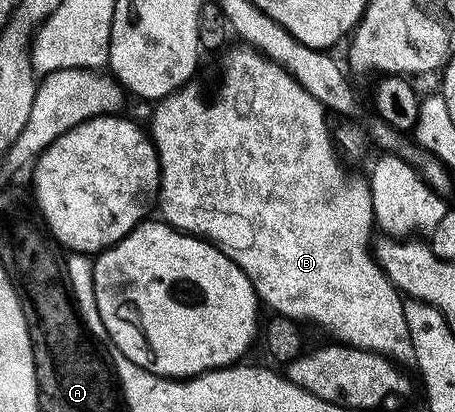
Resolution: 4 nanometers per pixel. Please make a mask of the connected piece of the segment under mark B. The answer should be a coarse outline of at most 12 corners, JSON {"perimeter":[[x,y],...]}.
{"perimeter":[[248,45],[155,105],[161,221],[413,363],[327,108]]}

